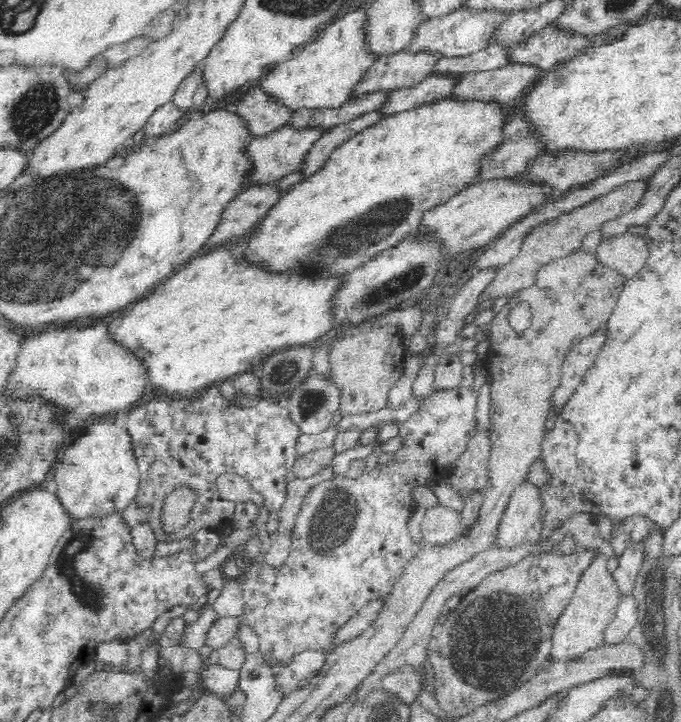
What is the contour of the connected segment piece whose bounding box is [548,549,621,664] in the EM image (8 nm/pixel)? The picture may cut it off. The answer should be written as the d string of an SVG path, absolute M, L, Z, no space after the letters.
M599 549L592 550L595 553L592 562L586 566L564 610L560 612L551 632L551 650L548 662L567 663L576 659L588 650L598 648L605 642L606 629L613 623L617 615L618 605L621 603L618 589L614 585L611 573L606 569L606 555Z

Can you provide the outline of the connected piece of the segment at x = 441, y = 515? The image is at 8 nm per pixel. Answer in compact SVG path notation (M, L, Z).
M436 505L427 508L420 524L422 543L442 544L456 540L460 521L461 515L448 507Z

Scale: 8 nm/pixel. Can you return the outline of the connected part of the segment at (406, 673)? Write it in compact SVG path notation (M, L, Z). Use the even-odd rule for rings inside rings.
M405 666L379 679L378 689L408 705L418 697L421 677L412 670L412 667Z

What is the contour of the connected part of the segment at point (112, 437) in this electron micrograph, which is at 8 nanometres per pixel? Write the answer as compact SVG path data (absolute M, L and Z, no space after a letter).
M102 417L86 424L84 434L64 447L66 452L62 451L64 456L59 456L52 475L57 484L57 495L74 519L104 515L114 510L123 512L134 501L140 482L133 440L127 427L122 428Z

